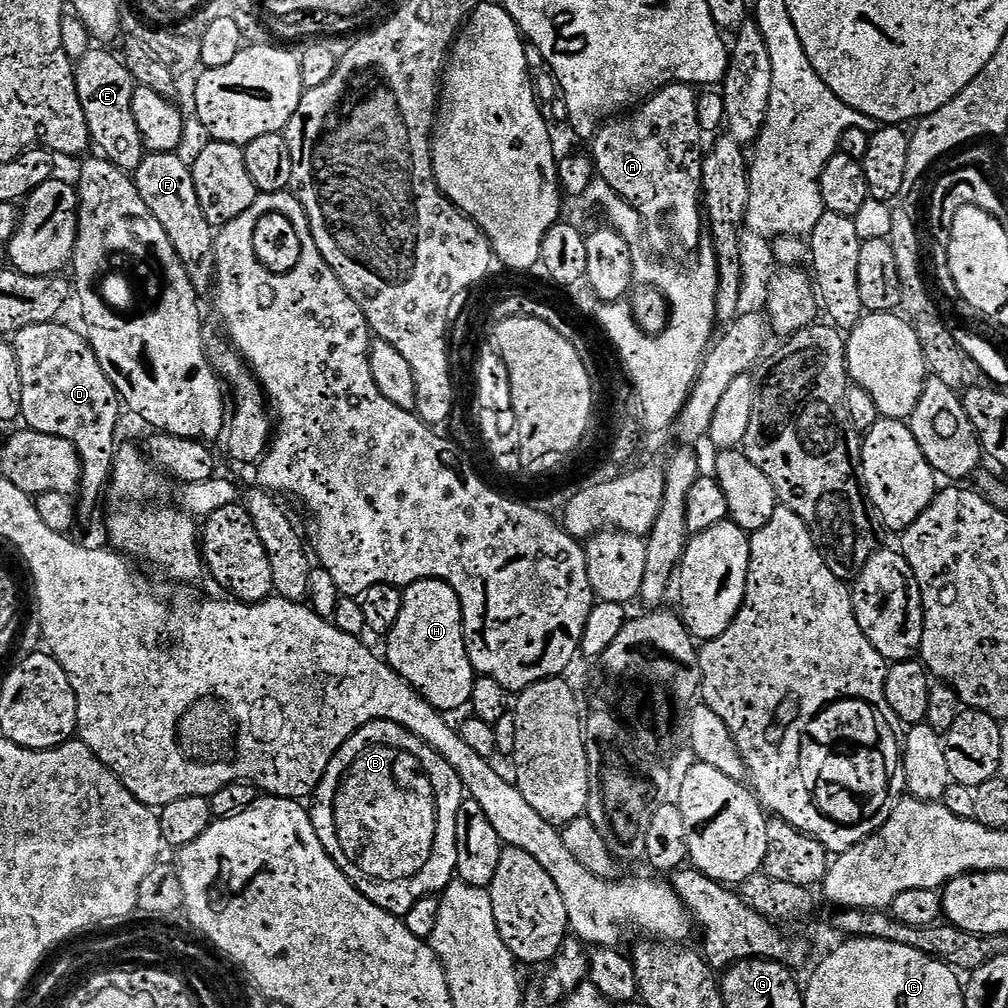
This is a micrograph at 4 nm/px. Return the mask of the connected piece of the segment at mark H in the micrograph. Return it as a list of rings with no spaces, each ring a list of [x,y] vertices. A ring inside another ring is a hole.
[[[419,580],[403,589],[402,614],[386,637],[386,663],[419,692],[427,704],[453,714],[472,699],[477,673],[472,669],[464,641],[464,615],[460,600],[449,584],[441,580]]]

